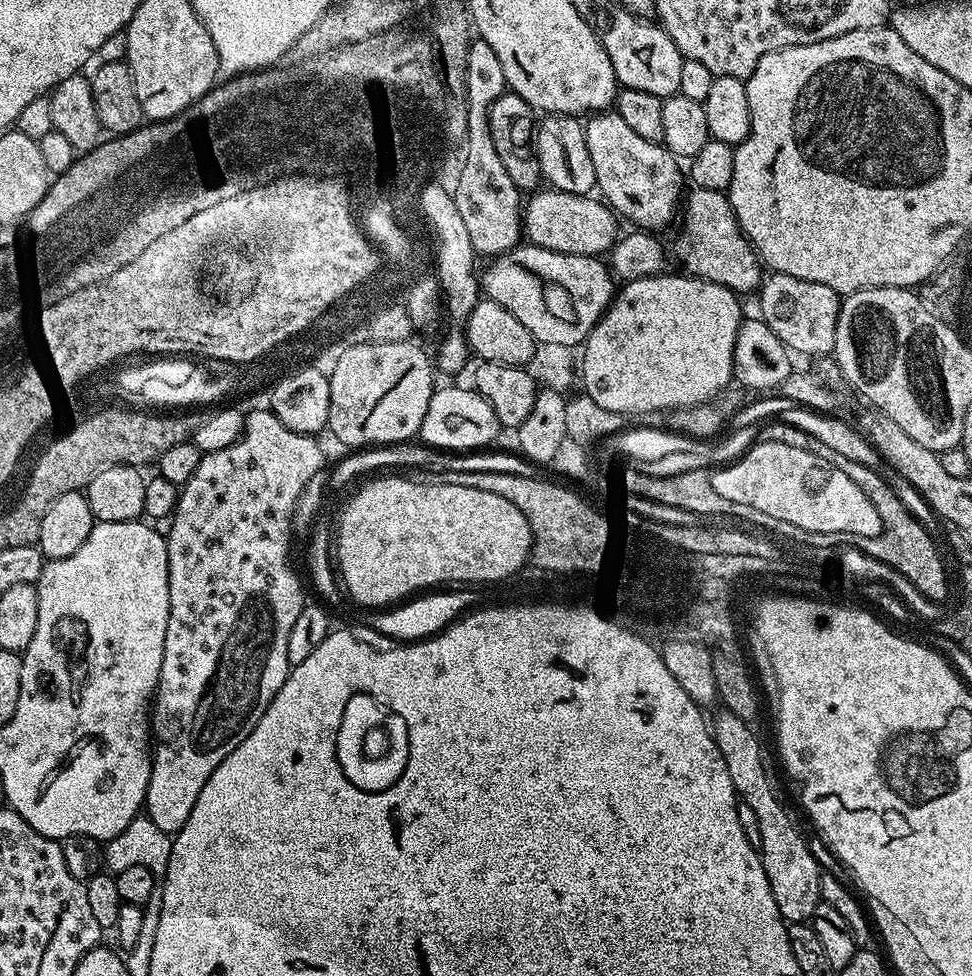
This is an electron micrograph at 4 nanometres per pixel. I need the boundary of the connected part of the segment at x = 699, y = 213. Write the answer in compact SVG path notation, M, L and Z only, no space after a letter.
M693 187L692 193L682 200L682 215L679 217L680 233L672 248L673 257L683 264L687 275L724 285L737 294L752 293L764 277L764 266L748 237L740 229L738 218L727 195L718 190Z

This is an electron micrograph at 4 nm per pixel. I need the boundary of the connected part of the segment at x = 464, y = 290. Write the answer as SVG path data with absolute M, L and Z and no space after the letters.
M434 180L427 181L420 191L421 215L429 224L432 234L440 240L440 277L444 281L441 292L448 292L450 310L447 319L463 325L481 299L482 289L478 279L478 255L456 207L453 193Z

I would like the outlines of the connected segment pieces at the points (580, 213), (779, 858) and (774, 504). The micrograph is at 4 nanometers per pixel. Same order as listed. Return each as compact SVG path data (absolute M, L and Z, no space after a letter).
M537 191L532 194L537 194L537 196L532 196L529 200L527 197L522 208L523 235L537 248L549 248L571 256L599 257L607 253L616 243L618 239L617 217L607 203L599 199L592 200L591 195L575 196L569 192L547 191Z
M751 723L740 726L740 738L732 740L716 740L718 750L730 770L730 778L736 787L737 797L758 814L758 830L760 843L758 851L760 861L766 870L766 878L770 882L770 890L774 894L774 902L778 902L778 910L788 924L802 924L811 921L814 910L821 904L820 877L822 868L816 861L814 853L808 849L804 836L798 825L792 821L790 813L784 809L782 801L776 797L772 784L768 781L768 772L764 769L764 752L760 749L760 740L755 736Z
M773 440L756 442L739 460L717 467L711 473L711 478L712 489L722 494L722 498L730 498L730 502L738 502L742 506L754 506L754 510L762 510L769 521L792 524L809 534L845 532L845 537L848 538L874 538L884 529L878 510L874 510L874 502L870 502L870 498L864 493L863 483L855 475L838 470L831 459L815 456L794 446L786 446Z

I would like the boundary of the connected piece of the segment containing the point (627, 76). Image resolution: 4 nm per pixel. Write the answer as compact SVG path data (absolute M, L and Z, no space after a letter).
M613 2L597 6L594 27L606 54L610 54L617 85L646 90L646 94L661 98L677 95L685 58L659 23L647 24L646 21L648 20L643 15L636 15L619 2Z

